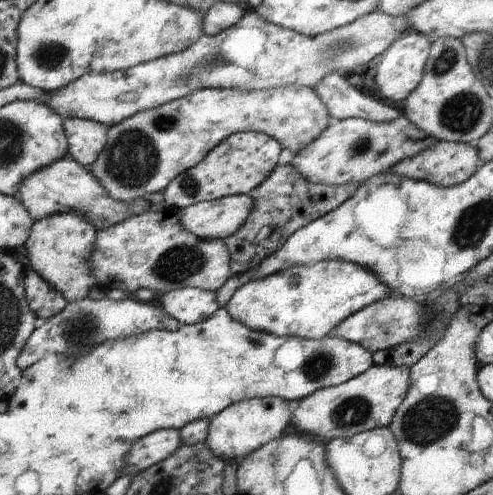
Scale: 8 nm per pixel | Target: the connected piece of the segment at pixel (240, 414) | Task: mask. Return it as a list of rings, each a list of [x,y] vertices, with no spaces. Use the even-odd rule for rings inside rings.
[[[279,397],[252,398],[233,403],[220,413],[213,415],[208,427],[208,437],[204,443],[212,455],[220,457],[225,463],[234,463],[240,467],[252,451],[270,443],[290,431],[290,402]]]

